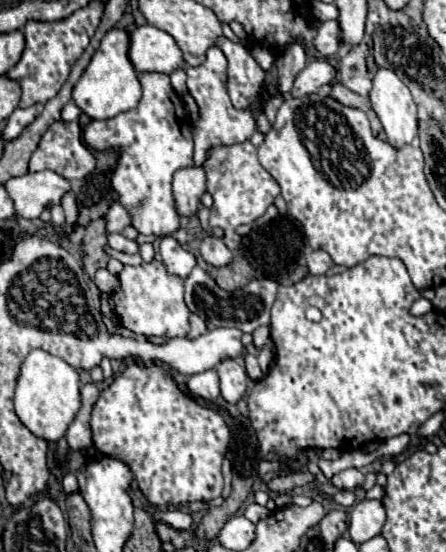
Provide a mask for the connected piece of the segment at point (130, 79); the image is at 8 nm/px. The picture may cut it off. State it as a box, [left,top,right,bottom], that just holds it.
[73,29,141,119]

